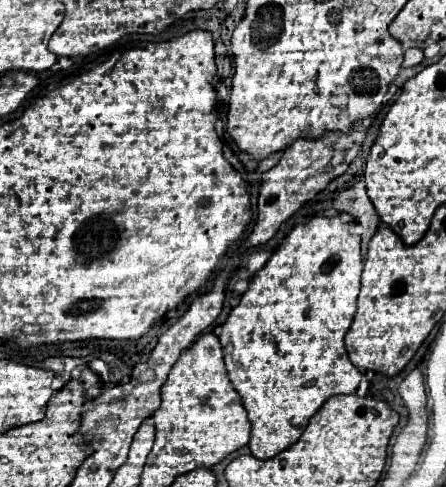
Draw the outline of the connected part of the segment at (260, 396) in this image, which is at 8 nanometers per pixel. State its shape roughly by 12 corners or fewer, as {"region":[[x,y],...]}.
{"region":[[313,215],[220,332],[252,456],[356,392],[360,238]]}

